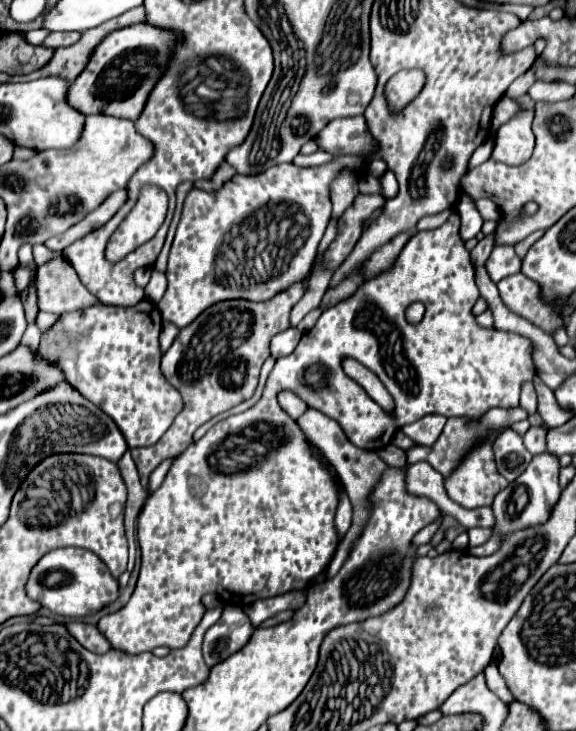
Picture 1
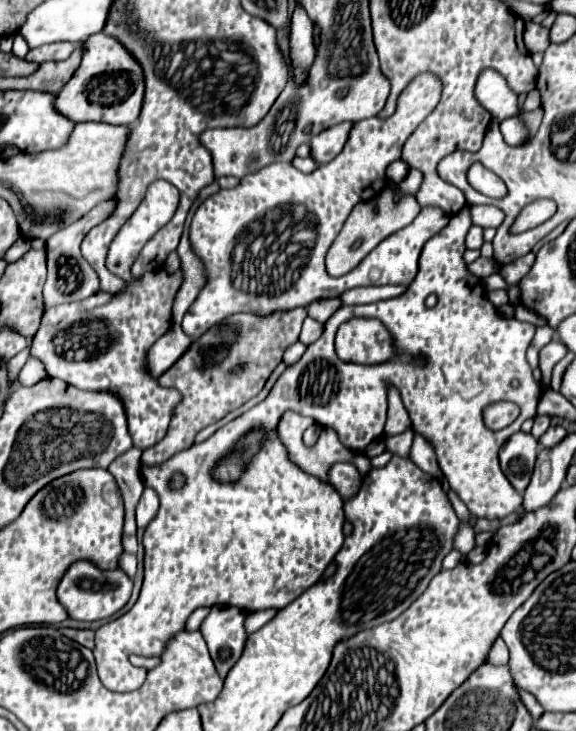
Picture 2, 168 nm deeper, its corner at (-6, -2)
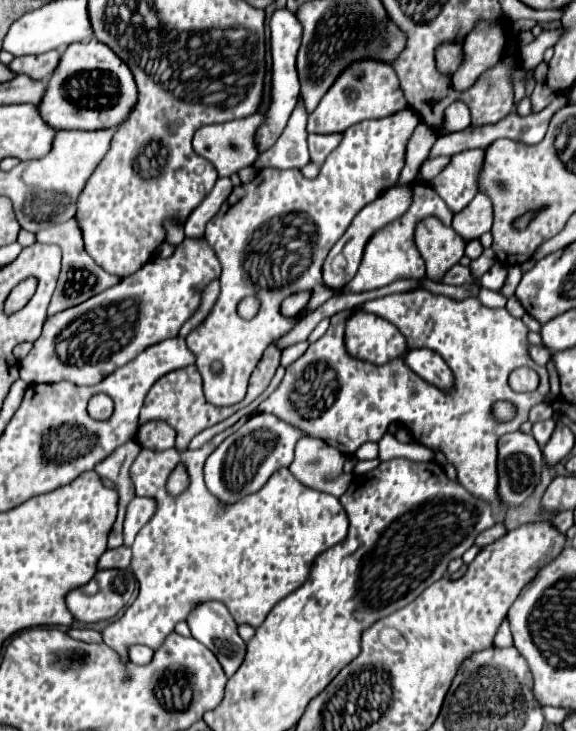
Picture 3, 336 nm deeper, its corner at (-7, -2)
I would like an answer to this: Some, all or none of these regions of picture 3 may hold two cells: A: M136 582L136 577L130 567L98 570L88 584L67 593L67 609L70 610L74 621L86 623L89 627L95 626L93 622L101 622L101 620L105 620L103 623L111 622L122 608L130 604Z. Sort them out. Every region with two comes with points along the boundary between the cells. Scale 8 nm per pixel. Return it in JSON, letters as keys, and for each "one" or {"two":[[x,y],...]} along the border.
{"A":"one"}

